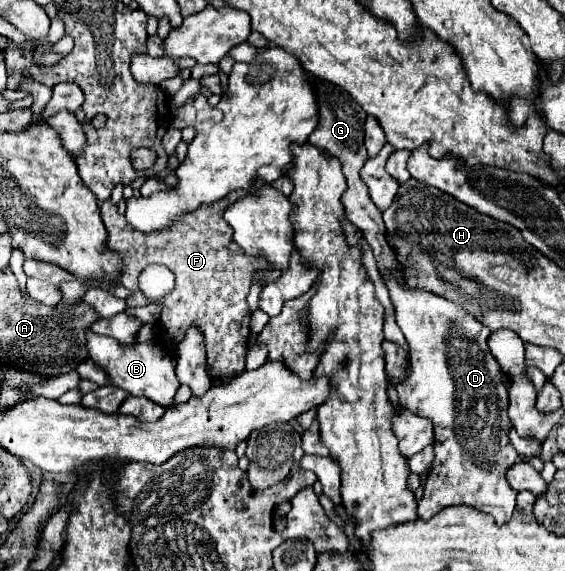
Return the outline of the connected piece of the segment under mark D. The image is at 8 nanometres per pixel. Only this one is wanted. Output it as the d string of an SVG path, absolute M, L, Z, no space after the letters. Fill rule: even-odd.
M385 278L385 284L389 288L389 294L391 294L391 302L395 306L395 318L397 318L397 324L401 328L401 332L405 334L407 342L409 342L409 348L411 348L411 376L405 380L405 382L399 382L397 384L397 394L399 394L399 404L403 404L407 410L423 418L429 418L435 426L435 460L433 460L433 468L427 476L427 482L421 484L419 476L411 473L409 476L409 488L411 490L417 490L419 486L423 486L423 498L419 500L419 516L423 520L431 520L435 514L439 514L443 508L449 508L449 506L459 506L459 504L465 504L465 506L471 506L479 512L485 512L485 514L491 514L495 518L497 524L505 524L511 520L511 514L513 514L513 508L515 508L515 498L517 498L517 492L509 486L509 482L505 480L505 468L509 468L509 464L515 464L515 458L517 458L517 452L515 448L511 446L509 438L507 438L507 432L511 430L511 424L509 424L509 416L507 416L507 406L509 406L509 398L507 398L507 390L501 382L501 376L499 376L499 364L497 360L493 358L493 354L489 352L487 348L487 338L489 338L489 328L485 328L479 320L475 320L473 316L469 316L467 312L461 312L461 308L457 308L455 302L449 302L447 298L441 298L437 294L431 294L431 292L409 292L409 288L405 286L399 286L397 282L393 282L393 278ZM487 436L487 446L493 446L493 464L477 464L473 460L473 456L469 452L475 452L475 444L479 444L479 438L483 442L483 438Z

